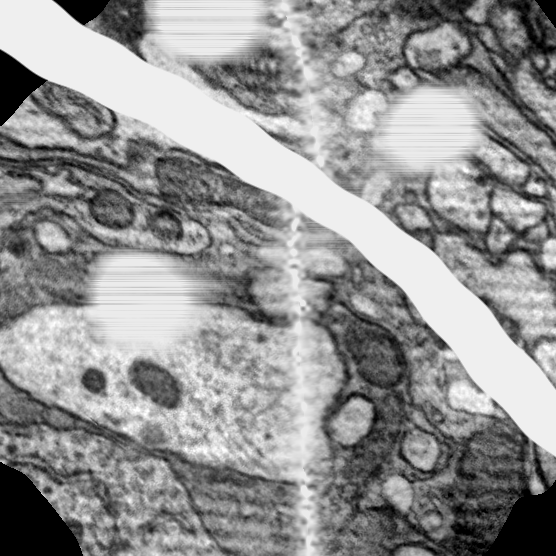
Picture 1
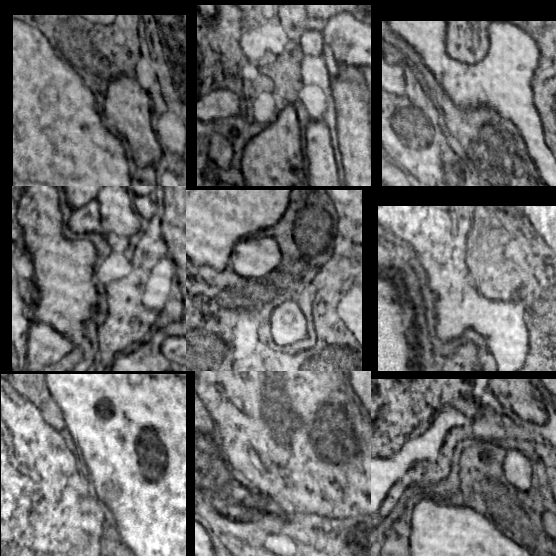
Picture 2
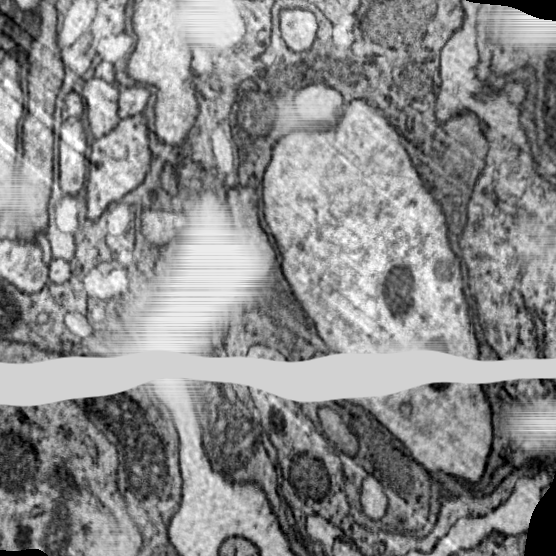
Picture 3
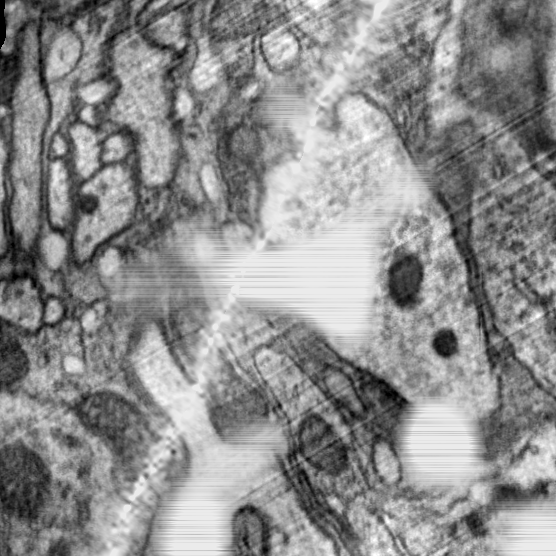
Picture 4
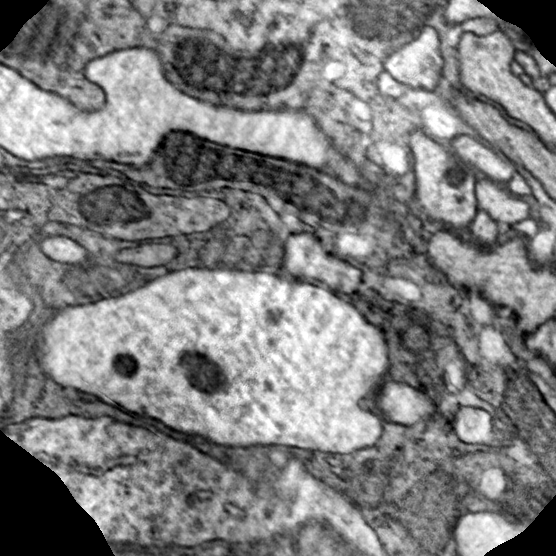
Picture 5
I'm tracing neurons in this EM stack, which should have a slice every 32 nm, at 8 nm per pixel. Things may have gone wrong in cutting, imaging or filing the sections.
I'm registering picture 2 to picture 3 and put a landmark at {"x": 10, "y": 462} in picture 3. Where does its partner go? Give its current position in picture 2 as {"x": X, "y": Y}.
{"x": 334, "y": 428}

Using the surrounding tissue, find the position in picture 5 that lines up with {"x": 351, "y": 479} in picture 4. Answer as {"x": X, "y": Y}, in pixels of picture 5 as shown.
{"x": 67, "y": 210}

